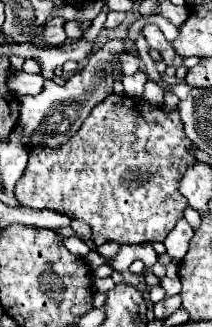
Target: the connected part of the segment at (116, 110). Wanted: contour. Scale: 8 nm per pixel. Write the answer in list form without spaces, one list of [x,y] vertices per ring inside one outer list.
[[[108,95],[98,103],[80,131],[58,149],[32,149],[28,165],[16,183],[16,199],[22,207],[52,209],[70,219],[84,219],[92,227],[94,245],[116,241],[120,245],[156,243],[174,229],[188,201],[178,191],[178,179],[194,161],[188,147],[192,143],[184,135],[178,109],[164,111],[148,105],[144,99],[126,95]]]

